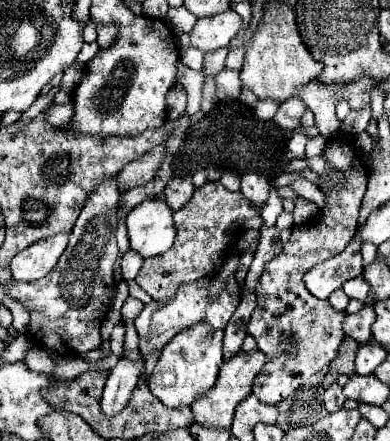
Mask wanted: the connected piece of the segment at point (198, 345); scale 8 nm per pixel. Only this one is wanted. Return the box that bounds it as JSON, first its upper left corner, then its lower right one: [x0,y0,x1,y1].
[147,324,223,408]

